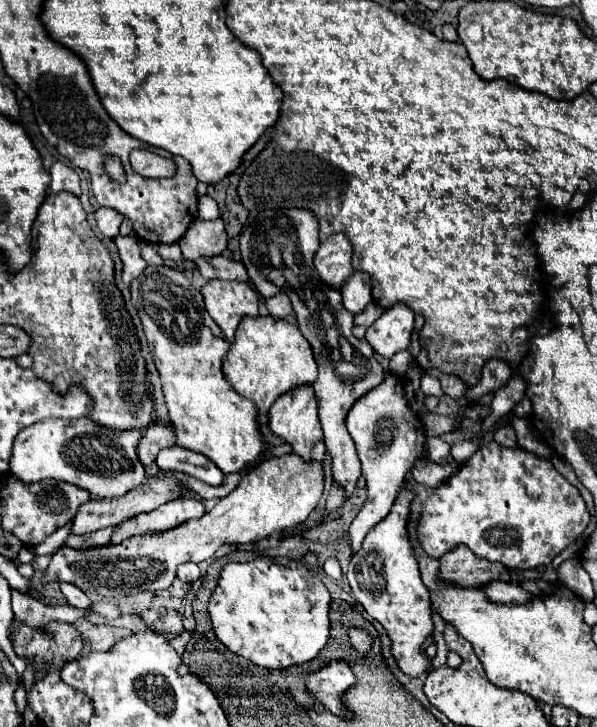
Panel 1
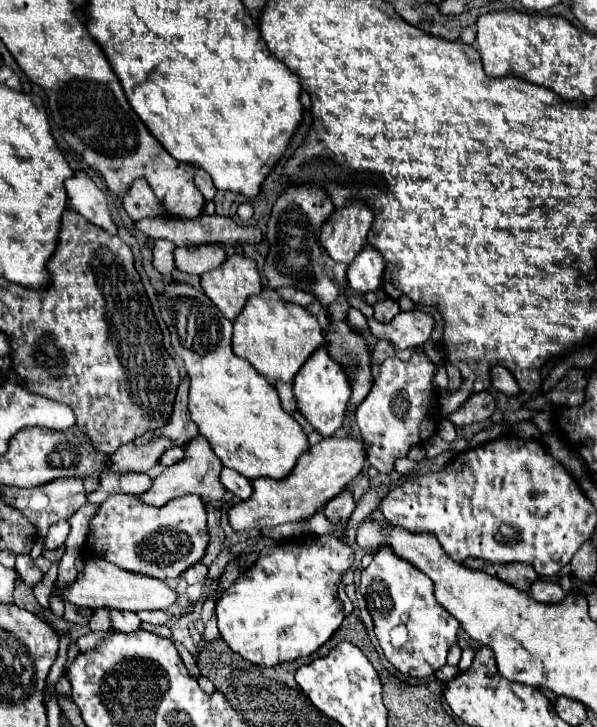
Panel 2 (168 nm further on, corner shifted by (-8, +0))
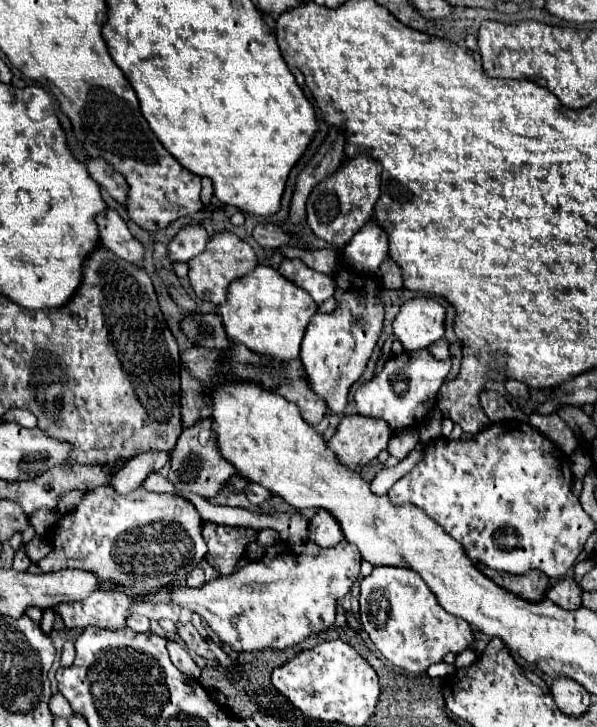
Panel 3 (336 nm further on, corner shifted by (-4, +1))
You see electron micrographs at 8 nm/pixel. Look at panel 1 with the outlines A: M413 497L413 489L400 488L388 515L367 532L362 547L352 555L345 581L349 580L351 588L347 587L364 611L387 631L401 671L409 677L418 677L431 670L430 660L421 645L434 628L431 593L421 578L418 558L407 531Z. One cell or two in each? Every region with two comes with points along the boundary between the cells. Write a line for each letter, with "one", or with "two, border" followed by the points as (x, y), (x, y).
A: one

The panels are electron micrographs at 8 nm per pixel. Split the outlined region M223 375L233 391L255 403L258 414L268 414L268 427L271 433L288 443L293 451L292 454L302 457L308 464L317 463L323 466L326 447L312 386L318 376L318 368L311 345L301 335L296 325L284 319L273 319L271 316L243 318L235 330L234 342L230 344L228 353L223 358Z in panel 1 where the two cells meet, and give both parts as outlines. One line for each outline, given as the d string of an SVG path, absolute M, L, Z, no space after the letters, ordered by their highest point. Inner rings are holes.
M271 316L245 317L235 330L234 342L223 358L223 375L233 391L255 403L258 414L268 414L275 401L288 391L312 386L318 368L311 345L296 325Z
M301 386L288 391L282 398L277 399L268 412L269 429L271 433L291 446L292 454L302 457L306 463L317 463L323 466L326 447L323 432L318 419L318 409L313 386Z

